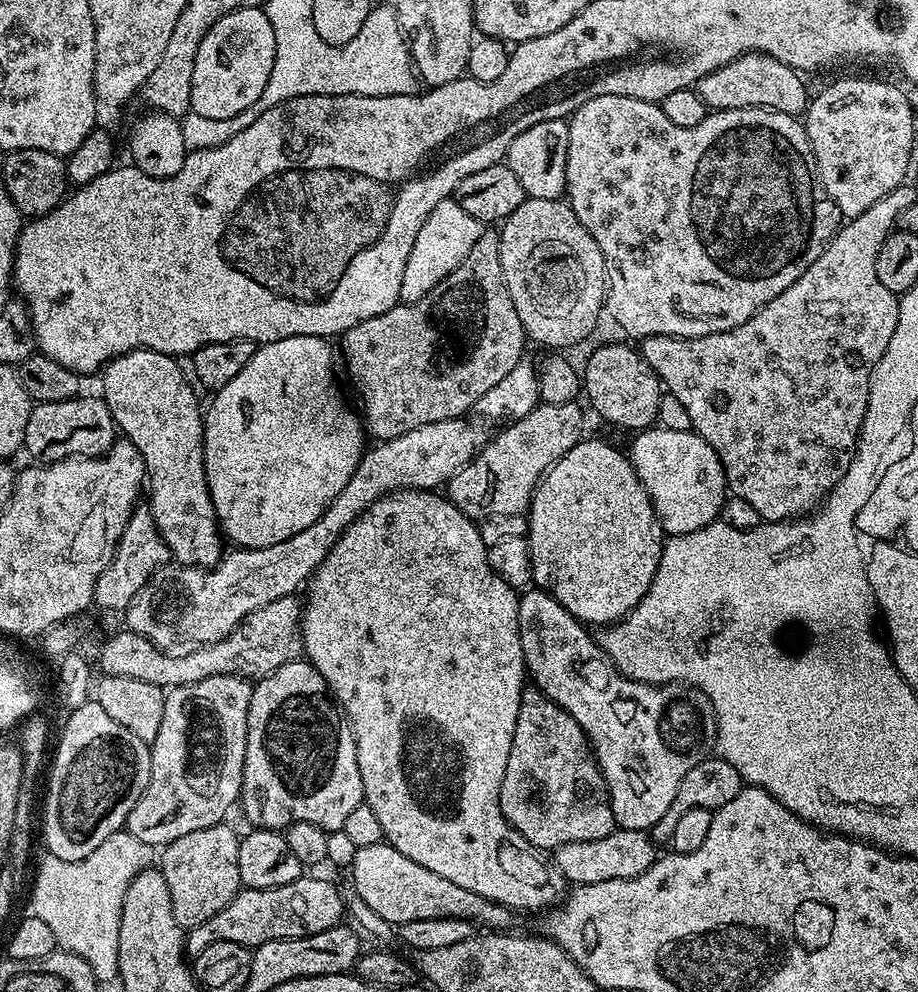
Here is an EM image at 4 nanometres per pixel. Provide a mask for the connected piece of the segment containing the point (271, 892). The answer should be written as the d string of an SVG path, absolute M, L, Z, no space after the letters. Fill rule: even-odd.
M302 874L294 882L277 888L245 888L214 918L202 922L202 926L187 929L186 948L197 954L216 942L234 942L251 950L266 942L302 938L330 930L341 923L344 917L344 900L340 892L328 880Z

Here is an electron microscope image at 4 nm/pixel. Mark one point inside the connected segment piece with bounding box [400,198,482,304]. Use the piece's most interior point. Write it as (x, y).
(448, 234)

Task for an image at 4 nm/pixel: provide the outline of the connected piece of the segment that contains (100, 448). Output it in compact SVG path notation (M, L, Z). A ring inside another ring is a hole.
M77 394L73 400L33 403L30 422L26 422L23 451L33 456L33 461L52 464L71 456L103 456L112 447L118 429L110 410L99 395Z

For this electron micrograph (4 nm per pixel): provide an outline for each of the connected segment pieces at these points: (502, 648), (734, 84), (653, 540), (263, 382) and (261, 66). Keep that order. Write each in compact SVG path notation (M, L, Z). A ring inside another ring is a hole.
M406 488L389 492L360 515L338 538L338 542L326 554L307 585L308 601L302 604L300 639L302 652L309 664L322 674L325 685L352 725L358 750L358 770L362 774L364 803L374 810L378 822L382 822L384 840L398 854L406 854L410 862L434 870L441 878L470 890L504 908L517 913L540 912L561 903L566 895L563 874L544 865L541 853L502 814L500 791L506 774L506 762L510 758L510 746L514 742L514 726L518 726L518 710L524 700L526 669L522 654L522 638L518 622L517 589L512 588L494 572L488 561L488 547L479 532L477 521L462 514L458 506L432 490Z
M747 52L726 66L718 66L710 74L701 78L695 85L696 93L706 102L709 109L725 108L769 108L782 114L799 117L807 112L810 91L804 85L805 77L795 68L786 66L786 62L778 62L778 58L766 55L765 52Z
M581 439L545 472L526 513L532 584L549 592L585 626L607 626L624 619L650 590L664 553L666 533L634 470L631 459L604 440Z
M291 336L259 345L256 353L250 358L250 362L246 362L246 366L242 366L238 378L232 379L227 386L222 386L222 390L211 397L212 405L209 408L207 405L204 412L206 482L210 490L210 498L214 502L219 531L227 539L229 536L236 548L265 548L274 542L286 542L286 538L298 534L298 530L306 530L306 526L318 522L318 518L327 510L330 502L334 502L334 498L338 498L338 494L342 494L346 482L350 482L358 462L365 454L364 436L366 437L366 432L362 427L361 417L357 413L355 416L344 405L344 400L340 397L340 388L336 385L335 378L332 377L332 348L328 344L331 343L322 336Z
M239 8L214 22L202 38L198 46L198 58L194 58L194 78L190 86L191 111L203 118L234 118L246 107L254 106L254 102L266 90L266 82L270 82L270 70L274 70L274 29L270 26L270 18L266 18L263 8Z

